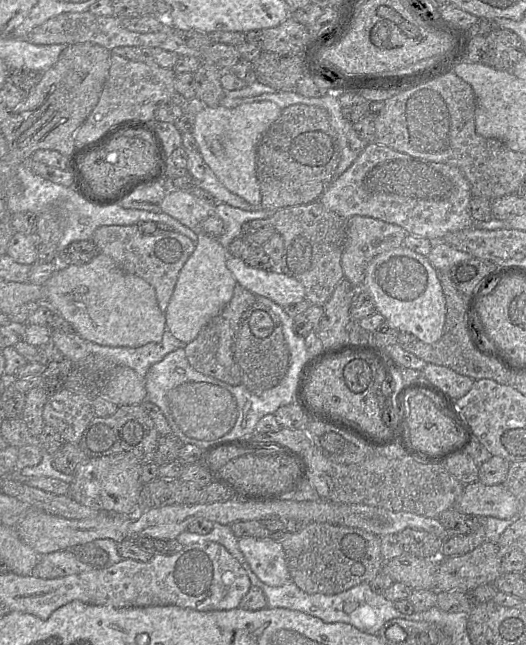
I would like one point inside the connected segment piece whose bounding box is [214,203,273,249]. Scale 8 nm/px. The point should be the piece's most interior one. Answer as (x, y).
(233, 218)

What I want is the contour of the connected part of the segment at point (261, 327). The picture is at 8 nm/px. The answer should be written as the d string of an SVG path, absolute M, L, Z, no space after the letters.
M255 302L242 315L233 343L233 356L241 369L241 383L253 393L275 387L285 378L289 362L289 348L282 323L273 310Z

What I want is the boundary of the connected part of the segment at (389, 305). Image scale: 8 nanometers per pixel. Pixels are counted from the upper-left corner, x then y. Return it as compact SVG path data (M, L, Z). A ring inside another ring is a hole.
M401 245L376 255L365 270L365 277L358 290L368 292L375 303L376 312L382 314L388 324L399 332L407 332L422 342L431 344L438 341L442 334L446 317L446 302L437 270L427 257Z

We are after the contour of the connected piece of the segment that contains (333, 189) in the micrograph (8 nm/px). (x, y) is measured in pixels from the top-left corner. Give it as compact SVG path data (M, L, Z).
M367 142L356 160L328 185L318 200L345 219L354 215L368 216L396 224L405 229L408 235L442 241L449 232L474 226L475 222L470 214L471 198L471 185L457 167L418 159L384 145Z

